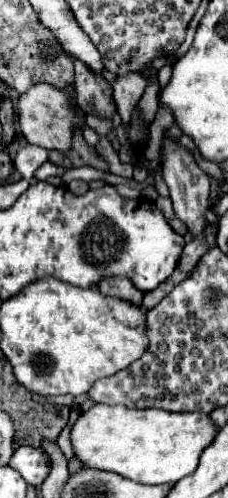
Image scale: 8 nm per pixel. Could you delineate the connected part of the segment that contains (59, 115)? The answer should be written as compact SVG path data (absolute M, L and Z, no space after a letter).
M33 84L29 92L19 94L17 98L17 122L19 130L29 144L43 146L47 150L61 150L67 152L71 148L71 128L77 126L75 114L71 104L75 100L67 98L61 90L53 88L51 84Z

